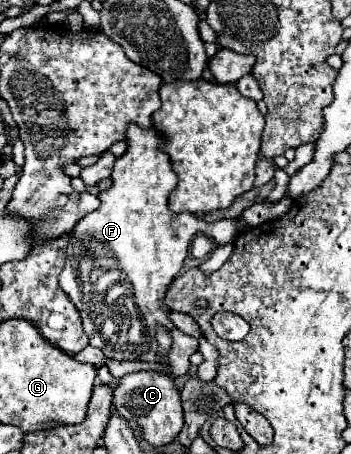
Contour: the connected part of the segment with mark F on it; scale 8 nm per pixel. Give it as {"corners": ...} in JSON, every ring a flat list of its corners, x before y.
{"corners":[[135,123,127,125,127,151,117,157,115,167,113,167,113,187,107,191,99,193,101,207,85,219,81,219,69,239,67,247,67,265,61,271,59,285,67,295,73,299,75,307,79,309,83,317,83,329,89,335,89,343,99,347,109,359,115,361,161,361,157,357,157,343,155,343,155,325,161,323,171,329,173,337,173,347,167,357,163,357,161,363,169,363,173,367,173,377,185,375,189,371,189,357,197,351,197,339,191,335,185,335,179,329,173,329,173,323,167,317,167,305,163,303,163,295,169,287,169,283,175,279,175,275,181,271,181,265,185,261,185,255,189,251,189,245,197,233,209,235,215,243,225,245,233,243,235,239,235,221,215,221,207,223,191,213,171,213,167,207,167,197,169,191,177,185,177,175,171,169,169,155,161,149,161,139,159,131,151,127,139,127]]}

